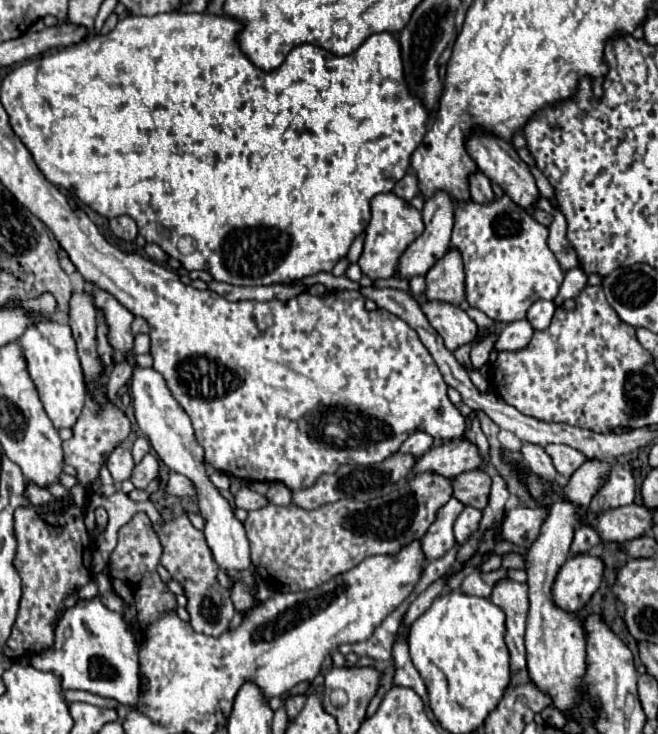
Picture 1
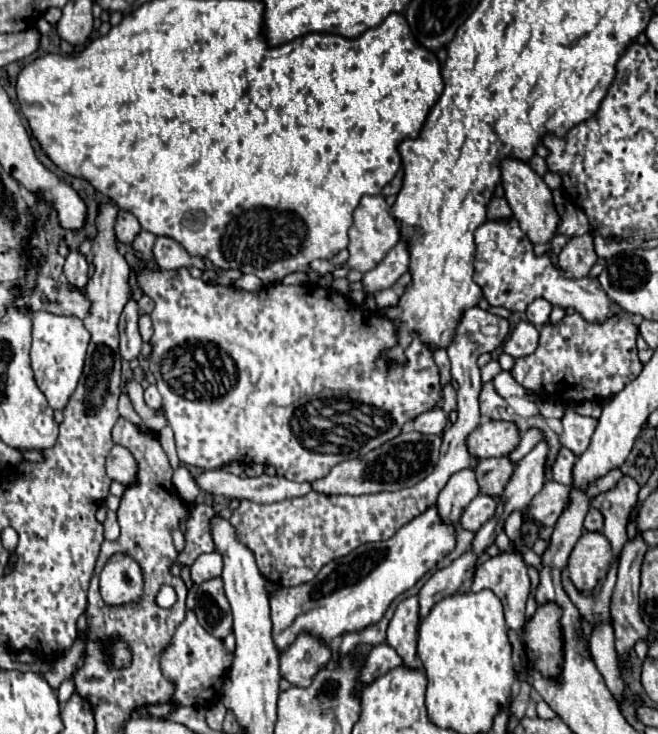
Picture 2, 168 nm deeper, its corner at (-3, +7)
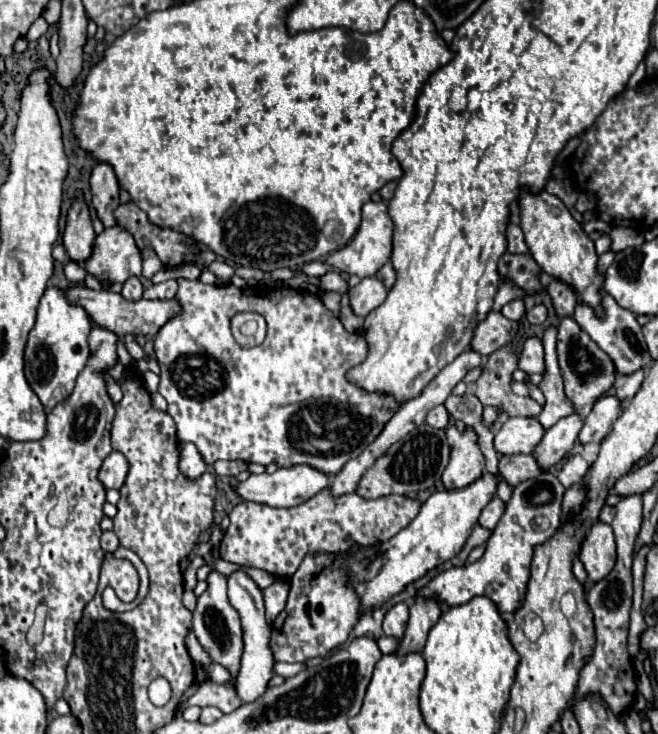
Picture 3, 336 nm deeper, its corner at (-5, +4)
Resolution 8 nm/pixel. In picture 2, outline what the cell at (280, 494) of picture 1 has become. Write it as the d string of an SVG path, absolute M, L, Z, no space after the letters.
M212 469L204 471L198 479L200 489L214 493L214 495L224 495L230 499L248 499L254 503L276 503L284 501L290 497L302 497L312 491L312 485L308 481L296 483L280 475L258 475L258 477L238 477L232 475L224 469Z

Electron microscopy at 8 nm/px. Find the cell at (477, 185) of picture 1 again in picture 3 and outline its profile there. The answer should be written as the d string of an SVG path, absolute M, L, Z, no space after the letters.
M508 222L506 228L506 240L508 240L508 252L518 252L518 254L528 254L528 246L524 244L524 234L520 226L514 222Z

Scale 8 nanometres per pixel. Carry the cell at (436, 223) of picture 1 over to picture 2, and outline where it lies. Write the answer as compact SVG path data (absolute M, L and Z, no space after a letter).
M398 243L388 255L386 259L374 267L372 271L368 271L364 277L362 277L362 287L364 287L364 293L370 297L374 291L380 291L380 289L388 289L396 283L396 279L408 271L408 251L404 247L404 243Z

